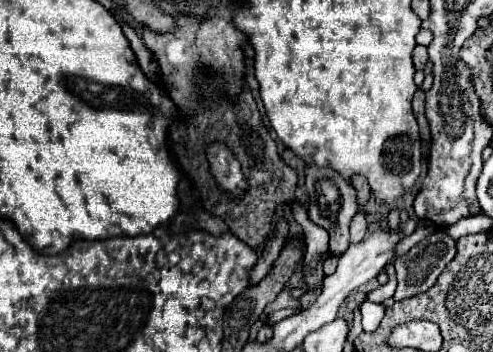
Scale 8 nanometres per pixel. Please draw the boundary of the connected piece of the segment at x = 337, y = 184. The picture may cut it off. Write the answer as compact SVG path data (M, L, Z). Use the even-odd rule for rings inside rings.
M307 165L305 167L305 187L309 193L309 219L329 231L329 251L331 255L343 255L343 251L349 245L349 223L353 215L357 213L357 193L353 185L339 175L333 167L317 167L317 165Z

